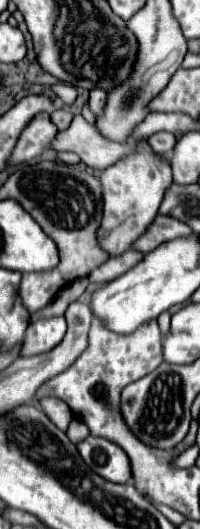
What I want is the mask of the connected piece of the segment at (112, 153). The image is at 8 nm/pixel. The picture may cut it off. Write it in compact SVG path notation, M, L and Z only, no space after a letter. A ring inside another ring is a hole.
M75 116L71 126L65 132L57 134L57 140L53 142L53 150L57 152L75 152L81 156L81 160L91 170L105 170L117 160L129 156L135 152L133 142L115 142L107 140L101 132L97 132L95 126L85 122L83 116Z

